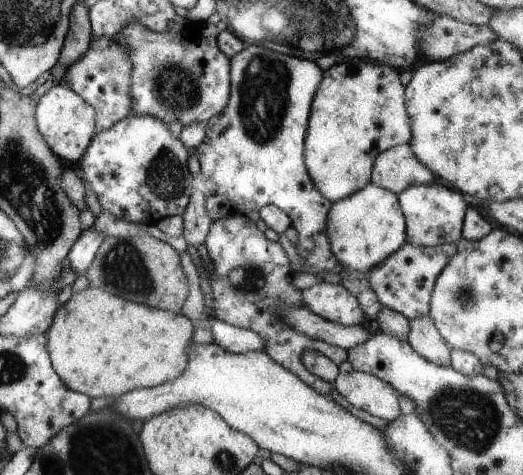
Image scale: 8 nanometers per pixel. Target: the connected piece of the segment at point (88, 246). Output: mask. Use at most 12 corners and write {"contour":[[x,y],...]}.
{"contour":[[84,229],[66,255],[65,266],[84,275],[105,234]]}

